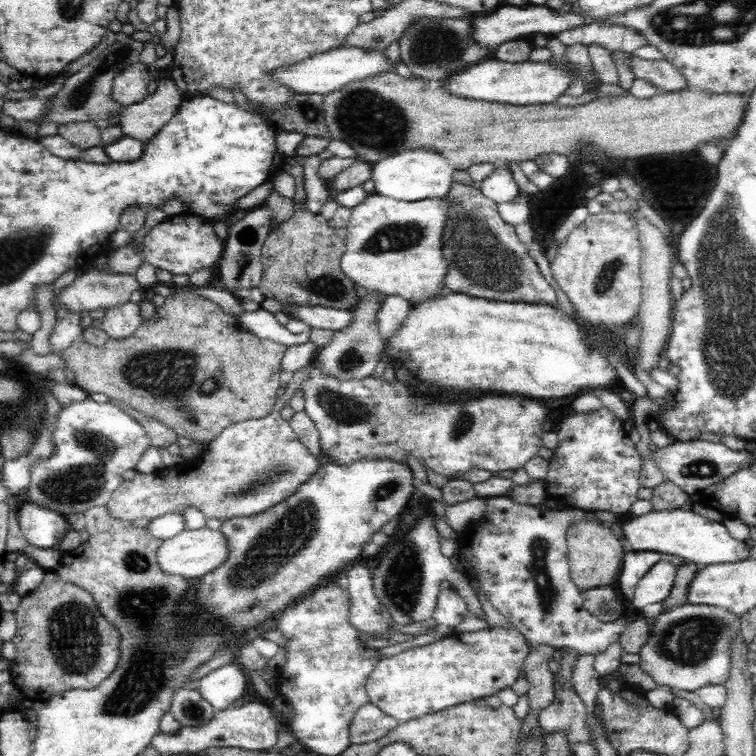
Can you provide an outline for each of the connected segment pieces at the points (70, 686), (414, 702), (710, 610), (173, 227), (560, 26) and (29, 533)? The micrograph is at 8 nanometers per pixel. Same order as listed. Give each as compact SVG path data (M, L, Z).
M54 571L45 574L40 588L22 597L14 616L18 626L12 640L16 644L18 656L11 662L10 672L15 688L25 699L45 703L60 691L92 690L100 686L116 670L116 662L120 662L120 638L116 638L116 630L112 630L112 624L108 624L108 620L98 612L92 595L74 584L66 583Z
M490 626L479 631L457 633L444 636L442 639L424 646L413 647L386 659L380 659L371 674L368 674L366 694L368 702L376 705L384 714L392 716L398 722L421 718L425 714L440 712L461 703L474 702L476 699L496 695L502 688L512 686L518 678L518 670L522 668L528 656L524 634L511 629L492 628Z
M688 603L664 609L658 616L644 617L648 622L648 638L640 646L638 666L652 677L657 686L694 692L706 685L725 684L731 669L731 642L741 634L740 616L718 606Z
M199 214L174 215L162 223L157 224L144 236L144 248L142 248L143 260L148 264L176 274L191 276L195 271L208 269L215 272L224 251L225 241L221 240L214 231L210 219L200 217Z
M505 5L494 13L488 15L480 15L472 20L473 39L476 39L477 46L481 46L484 50L494 50L503 43L521 39L525 35L540 33L546 36L557 36L560 32L580 27L581 25L590 25L592 22L602 22L602 20L592 20L588 15L578 14L560 14L553 11L546 5L527 7L516 7Z
M25 501L19 508L17 520L26 541L44 550L58 546L66 533L72 529L66 516Z

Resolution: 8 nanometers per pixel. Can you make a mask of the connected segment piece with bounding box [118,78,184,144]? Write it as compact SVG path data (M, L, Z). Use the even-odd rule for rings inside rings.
M156 79L157 89L152 96L129 105L119 118L123 136L148 144L151 138L178 112L183 104L183 92L172 79Z

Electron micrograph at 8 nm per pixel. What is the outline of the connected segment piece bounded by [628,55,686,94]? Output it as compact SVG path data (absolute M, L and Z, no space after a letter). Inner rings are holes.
M631 55L628 65L634 78L644 79L653 84L657 88L657 94L682 90L686 86L684 75L664 58L652 61Z

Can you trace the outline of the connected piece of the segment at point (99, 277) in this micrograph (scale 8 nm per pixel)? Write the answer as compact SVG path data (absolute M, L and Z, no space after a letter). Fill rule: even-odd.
M84 273L58 294L54 308L67 306L74 312L108 310L130 302L130 296L136 290L139 286L135 275Z

